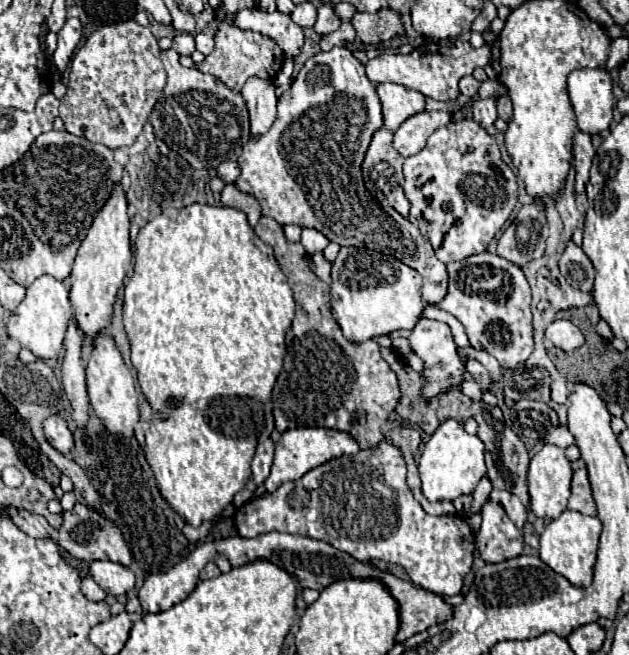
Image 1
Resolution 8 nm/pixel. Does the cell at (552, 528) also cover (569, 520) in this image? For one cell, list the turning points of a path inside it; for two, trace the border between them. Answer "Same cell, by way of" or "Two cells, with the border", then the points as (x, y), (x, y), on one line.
Same cell, by way of (562, 522)

